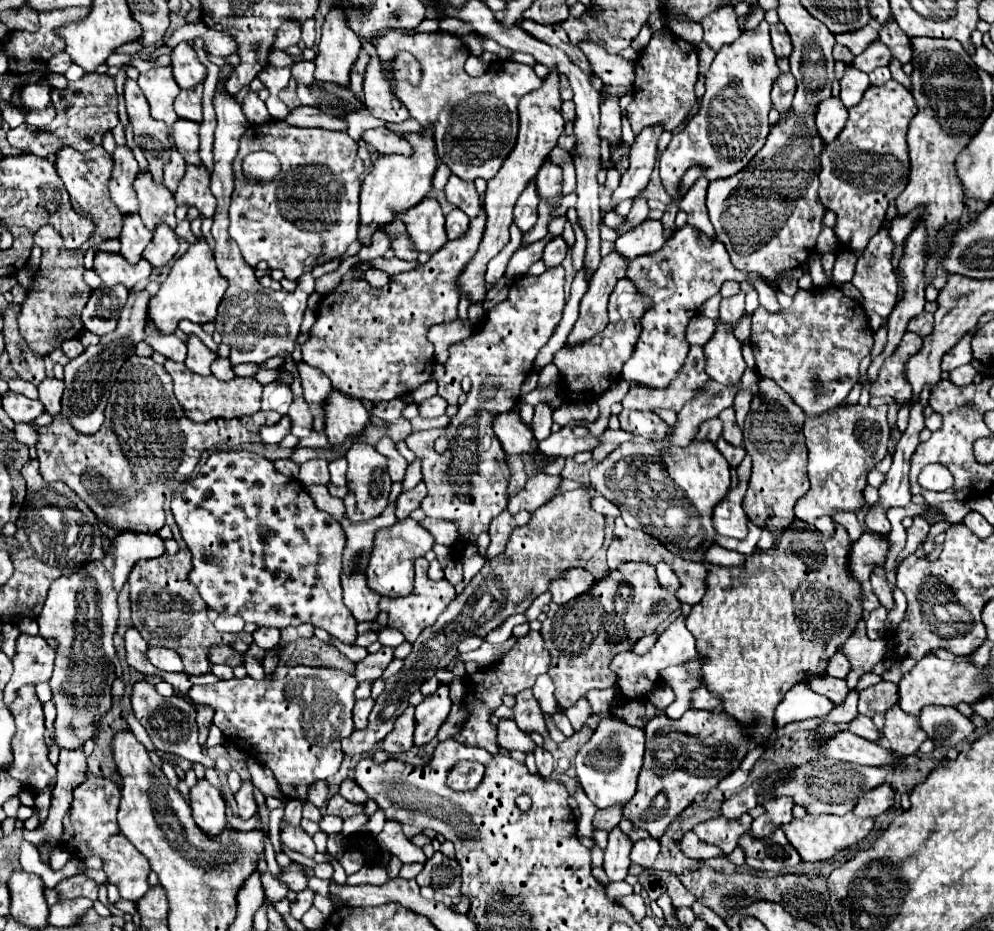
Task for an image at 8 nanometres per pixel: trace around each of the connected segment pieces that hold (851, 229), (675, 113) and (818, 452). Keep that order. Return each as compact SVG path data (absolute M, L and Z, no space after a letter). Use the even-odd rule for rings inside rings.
M890 80L882 86L870 86L860 106L848 112L848 122L836 142L824 144L818 196L822 204L838 216L834 232L840 244L850 250L862 250L880 230L890 200L894 200L908 182L906 132L916 114L916 100L902 84Z
M662 30L654 34L650 44L640 52L640 58L636 60L634 100L628 106L628 122L632 126L632 132L640 134L642 128L646 126L662 126L662 130L672 132L694 106L696 78L698 78L696 48L674 34L662 34Z
M860 404L854 406L838 406L830 410L830 414L822 416L808 416L804 422L804 436L808 446L808 476L810 476L810 490L796 502L796 518L810 524L818 532L822 532L826 538L834 536L834 520L832 516L836 512L860 512L866 506L864 500L864 488L866 488L866 476L868 472L886 456L886 442L890 436L888 422L886 422L886 406L878 408L864 408Z

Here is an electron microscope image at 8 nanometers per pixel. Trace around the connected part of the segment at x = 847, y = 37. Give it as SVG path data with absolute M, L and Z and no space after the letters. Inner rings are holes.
M870 22L868 26L856 30L856 32L848 32L848 34L840 34L836 36L835 40L838 44L844 44L846 48L850 48L850 52L854 56L862 54L872 42L878 40L878 32L880 32L880 26L876 26L876 22Z

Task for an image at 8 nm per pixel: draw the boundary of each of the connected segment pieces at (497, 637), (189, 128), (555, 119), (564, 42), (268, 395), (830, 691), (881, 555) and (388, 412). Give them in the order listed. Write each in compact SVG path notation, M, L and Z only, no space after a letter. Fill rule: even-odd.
M524 614L510 616L510 618L500 626L500 628L492 630L484 640L490 642L490 644L502 644L502 642L506 642L506 640L512 636L512 628L514 628L516 624L524 624L524 622L528 622L528 618L526 618Z
M182 118L174 122L174 140L178 146L178 152L186 160L186 164L200 166L200 156L198 156L198 128L196 122L184 122Z
M550 72L544 80L544 86L540 90L534 90L532 94L526 94L520 100L518 112L520 112L520 134L518 142L512 150L512 154L504 160L504 166L500 168L500 174L496 178L488 180L488 190L484 194L484 212L486 212L486 230L480 242L478 252L474 258L464 266L462 274L458 276L458 294L466 296L470 304L484 302L486 300L486 264L508 244L510 240L510 224L512 224L512 206L516 204L516 198L522 194L522 190L536 178L538 170L546 162L552 148L558 144L560 134L564 132L564 118L560 114L562 98L558 92L558 74Z
M522 20L522 22L520 22L520 28L522 28L524 32L528 32L532 38L540 38L542 42L552 44L552 46L568 52L568 56L574 58L580 68L582 68L582 64L588 64L586 56L580 54L580 50L570 44L570 40L568 40L568 36L566 36L566 32L562 30L560 24L556 24L556 26L540 26L540 24L532 22L532 20Z
M272 382L264 386L262 410L274 410L286 414L290 404L292 404L292 390L286 382Z
M824 676L824 678L808 678L808 686L818 692L824 694L826 698L830 698L834 704L842 704L848 696L848 686L846 680L838 680L832 676Z
M864 532L858 542L852 544L852 574L860 584L866 584L876 566L884 566L890 552L888 538L878 538Z
M396 398L396 400L388 400L388 402L372 402L372 416L384 420L384 422L396 422L402 416L402 408L406 404Z

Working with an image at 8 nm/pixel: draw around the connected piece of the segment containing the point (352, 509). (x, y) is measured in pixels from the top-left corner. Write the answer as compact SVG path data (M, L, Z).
M354 444L348 454L348 494L344 498L346 504L346 516L350 520L362 522L362 520L370 520L376 518L386 506L388 506L388 494L390 494L390 476L388 476L388 468L386 468L386 458L376 452L374 446L368 444Z

